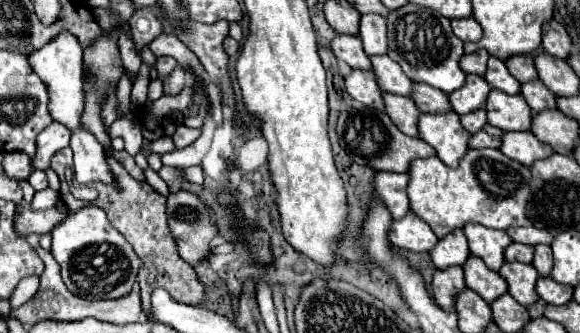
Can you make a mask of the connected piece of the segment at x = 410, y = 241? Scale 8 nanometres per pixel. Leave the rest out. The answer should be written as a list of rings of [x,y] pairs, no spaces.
[[[410,211],[406,213],[406,217],[392,221],[388,229],[388,239],[394,247],[416,253],[430,251],[438,243],[438,237],[434,237],[432,229]]]

